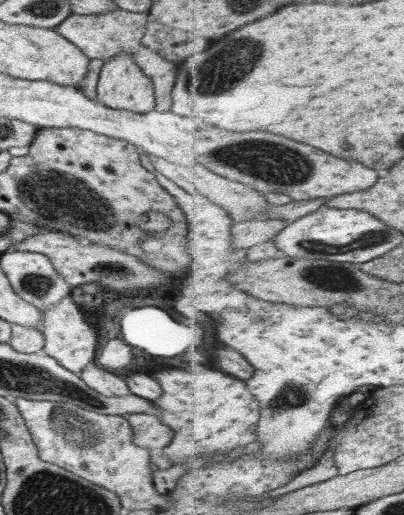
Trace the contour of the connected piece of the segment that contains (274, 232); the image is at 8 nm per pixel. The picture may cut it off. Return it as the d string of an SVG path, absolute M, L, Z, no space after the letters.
M281 219L236 222L231 226L231 248L241 250L270 241L286 228L289 221Z

